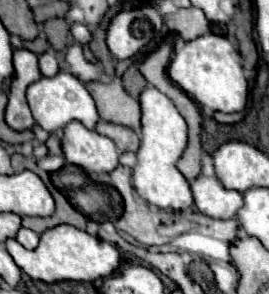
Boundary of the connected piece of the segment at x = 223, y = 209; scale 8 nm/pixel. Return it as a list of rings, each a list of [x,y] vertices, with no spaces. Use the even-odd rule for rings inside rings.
[[[198,176],[190,188],[194,204],[210,218],[234,218],[242,206],[242,196],[236,190],[226,190],[218,178]]]

